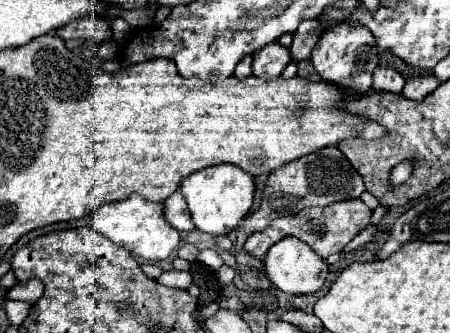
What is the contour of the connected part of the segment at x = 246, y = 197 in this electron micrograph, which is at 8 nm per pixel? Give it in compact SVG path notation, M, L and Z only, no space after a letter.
M214 165L182 179L182 185L178 187L178 191L184 195L192 221L200 231L206 231L212 235L226 235L228 231L238 227L240 219L252 207L254 177L244 173L236 165Z

